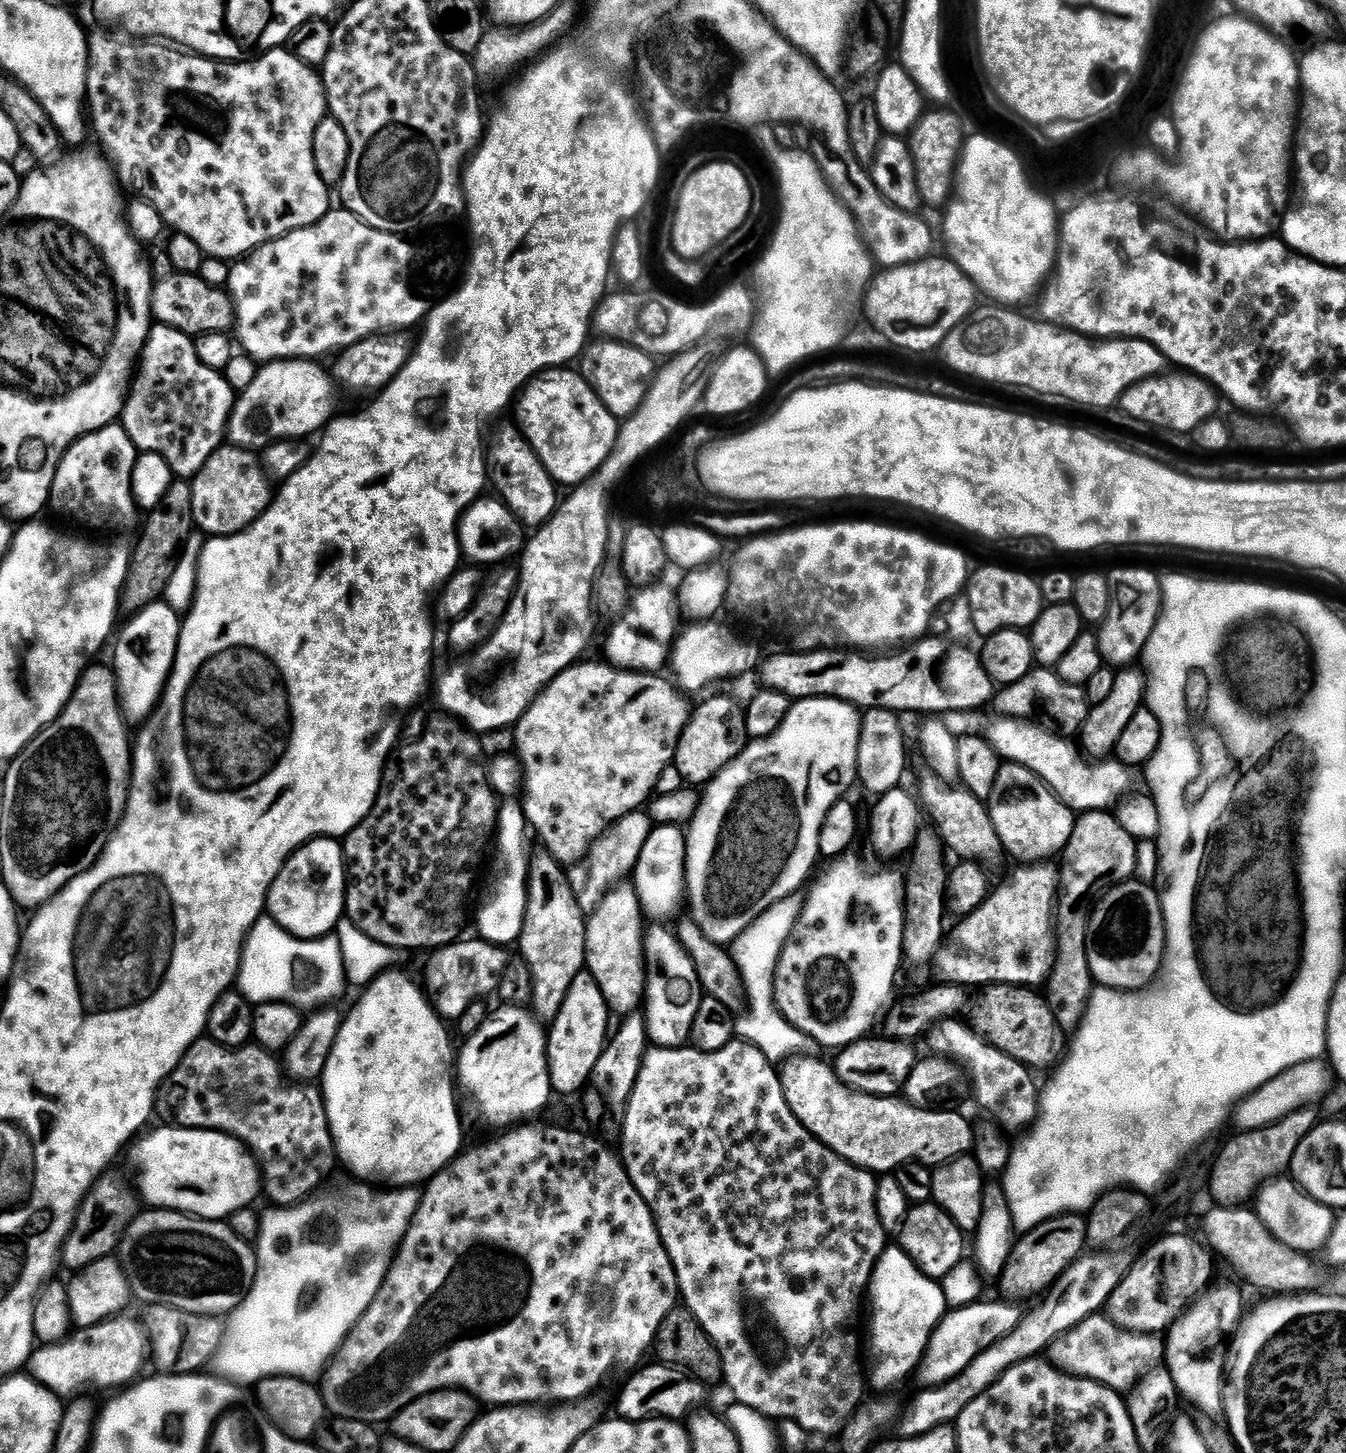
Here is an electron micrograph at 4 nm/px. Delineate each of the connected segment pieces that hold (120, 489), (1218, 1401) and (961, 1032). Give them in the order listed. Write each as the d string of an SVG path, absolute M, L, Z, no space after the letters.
M108 424L97 432L85 432L64 452L62 462L54 474L51 507L93 524L96 528L128 528L138 513L132 497L132 475L138 449L119 424Z
M1215 1288L1205 1292L1188 1309L1186 1320L1176 1321L1171 1326L1165 1339L1164 1364L1179 1395L1204 1412L1223 1409L1226 1354L1218 1348L1226 1336L1239 1331L1244 1317L1241 1292L1236 1288Z
M956 1018L943 1021L944 1048L949 1057L957 1065L964 1064L968 1076L972 1079L972 1096L993 1116L995 1123L1001 1129L1024 1128L1036 1123L1040 1113L1041 1093L1036 1090L1036 1080L1033 1069L1027 1068L1022 1062L1010 1058L991 1043L979 1036L967 1023L959 1024Z

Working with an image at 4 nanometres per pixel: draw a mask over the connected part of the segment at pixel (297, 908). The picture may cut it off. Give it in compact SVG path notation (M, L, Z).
M317 838L299 845L270 886L266 912L299 940L318 940L335 933L346 912L346 865L341 841Z

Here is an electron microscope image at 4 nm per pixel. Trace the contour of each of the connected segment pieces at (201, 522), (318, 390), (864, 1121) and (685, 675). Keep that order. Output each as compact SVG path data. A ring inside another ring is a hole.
M226 446L207 460L203 470L191 481L191 508L193 525L209 537L233 536L237 528L248 527L269 507L274 490L264 473L248 463L245 449Z
M311 359L277 360L265 363L257 371L251 386L237 397L234 407L238 412L231 414L226 431L227 437L232 442L252 440L258 436L260 440L264 440L266 434L272 430L272 434L283 434L286 440L300 440L316 431L319 433L331 417L329 410L334 384L327 369L324 370L318 364L321 363ZM258 414L262 414L264 418L258 418ZM248 424L252 424L254 428L248 430Z
M796 1054L784 1060L779 1069L782 1090L798 1122L802 1122L802 1126L806 1126L806 1130L810 1130L814 1138L818 1138L827 1148L837 1152L843 1160L849 1160L851 1164L857 1164L873 1174L892 1174L911 1160L929 1166L939 1166L949 1164L952 1160L967 1156L973 1151L977 1129L962 1113L943 1112L940 1108L932 1108L933 1106L917 1106L904 1098L872 1096L870 1093L859 1092L836 1076L835 1067L831 1063L823 1064L818 1059L815 1055Z
M708 620L697 631L688 631L684 638L679 637L673 645L670 654L670 670L674 672L675 683L679 689L687 686L688 682L696 682L700 688L720 680L723 677L736 676L744 672L752 671L759 665L759 646L746 636L734 634L726 625Z

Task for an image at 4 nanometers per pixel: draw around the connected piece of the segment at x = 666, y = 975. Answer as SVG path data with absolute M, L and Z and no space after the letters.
M662 924L649 925L644 932L644 955L647 981L644 1015L647 1039L660 1048L685 1047L691 1039L694 1018L703 997L697 965L693 964L681 944Z

